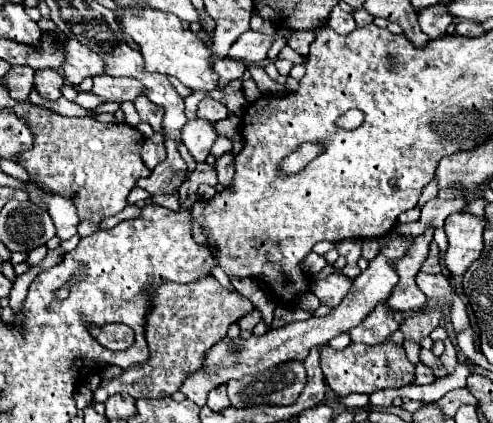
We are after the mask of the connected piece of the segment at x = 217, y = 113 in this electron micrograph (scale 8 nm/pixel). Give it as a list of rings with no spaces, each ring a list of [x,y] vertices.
[[[204,98],[200,104],[198,104],[198,118],[206,118],[210,122],[218,122],[222,118],[226,118],[230,112],[228,108],[220,102],[220,100],[214,100],[214,98]]]

